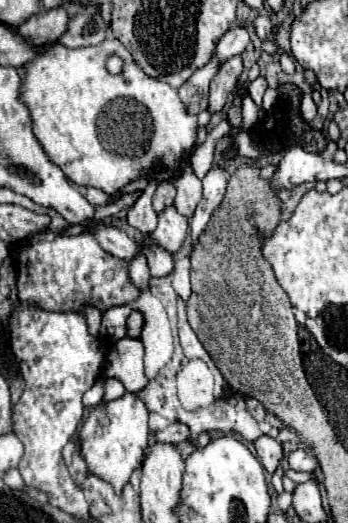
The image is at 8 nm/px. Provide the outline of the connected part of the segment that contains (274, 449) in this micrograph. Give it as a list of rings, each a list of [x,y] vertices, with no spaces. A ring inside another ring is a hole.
[[[270,436],[256,438],[254,448],[256,448],[256,454],[260,456],[260,460],[262,460],[262,456],[282,456],[282,446]]]

